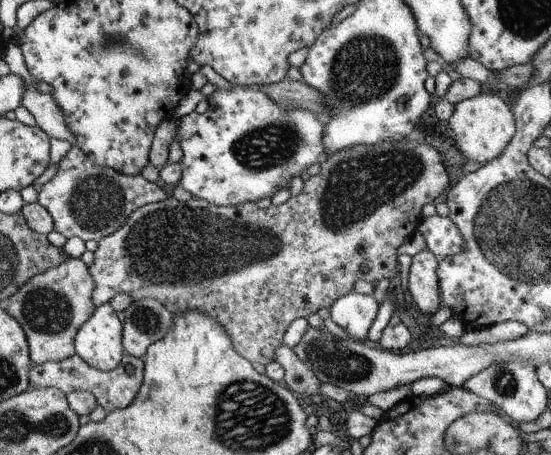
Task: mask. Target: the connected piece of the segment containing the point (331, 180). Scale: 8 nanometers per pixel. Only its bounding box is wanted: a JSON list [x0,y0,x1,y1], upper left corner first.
[87,137,449,366]

